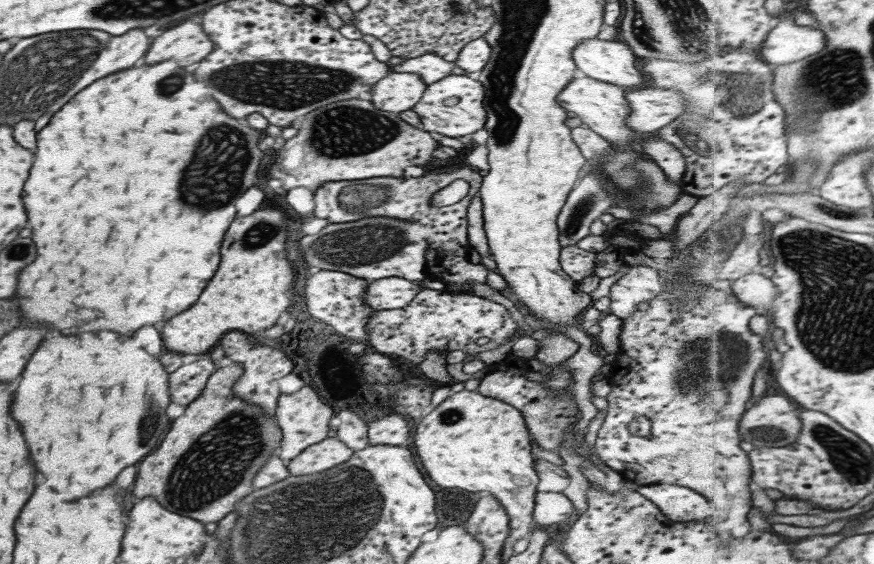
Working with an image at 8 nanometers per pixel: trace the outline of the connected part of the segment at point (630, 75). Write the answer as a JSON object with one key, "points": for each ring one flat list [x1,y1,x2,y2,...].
{"points":[[597,37,583,39,581,43,577,43,577,48,571,51,571,58,579,75,623,88,644,87,645,79,639,70,637,56,630,52,630,48,623,41,617,41,615,38,612,41,599,40]]}

